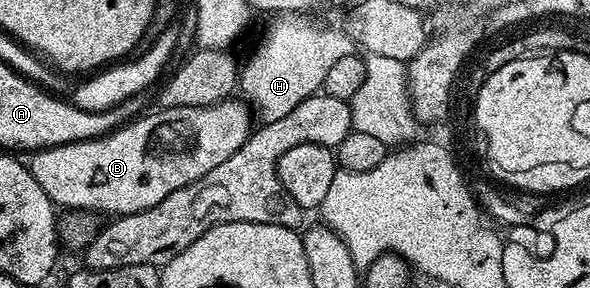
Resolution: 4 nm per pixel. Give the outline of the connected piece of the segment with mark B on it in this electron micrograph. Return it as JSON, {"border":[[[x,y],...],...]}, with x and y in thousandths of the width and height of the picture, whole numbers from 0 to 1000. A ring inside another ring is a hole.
{"border":[[[393,351],[359,368],[280,368],[266,378],[259,410],[237,410],[192,465],[63,521],[53,538],[54,608],[90,708],[117,733],[202,750],[261,722],[288,667],[349,611],[410,514],[431,448],[431,396],[419,351]]]}

